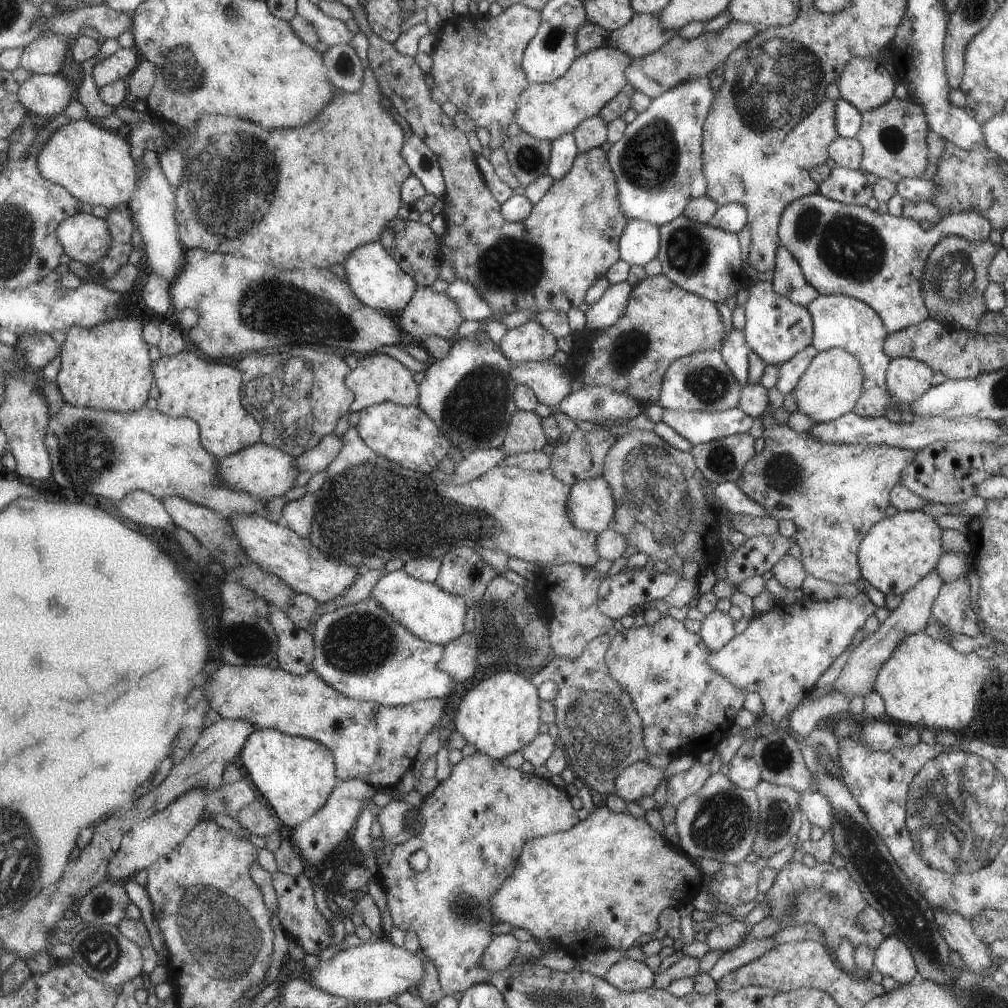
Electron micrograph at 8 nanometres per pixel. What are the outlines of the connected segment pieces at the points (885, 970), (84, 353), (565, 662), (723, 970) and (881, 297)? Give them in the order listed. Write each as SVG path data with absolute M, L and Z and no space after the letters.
M893 934L875 949L873 966L883 976L892 976L900 985L908 984L916 976L916 965L909 945Z
M125 316L122 318L112 319L102 324L97 324L93 327L85 327L76 325L71 327L67 331L67 339L65 343L62 345L62 358L63 358L63 367L59 374L59 387L65 396L65 399L71 405L75 407L86 407L86 408L97 408L97 409L112 409L113 411L130 411L130 410L138 410L138 408L142 408L146 406L146 400L150 398L150 388L152 388L152 382L154 382L154 373L152 360L148 358L148 343L142 340L142 324L138 322L138 320L134 320L134 318L126 318Z
M601 634L588 642L580 656L575 659L555 656L530 678L537 686L547 681L558 685L558 693L552 701L570 768L589 789L607 795L613 792L617 776L631 764L646 761L664 770L673 759L666 751L650 754L645 749L642 721L634 701L626 689L610 676L605 660L608 646L610 636Z
M774 937L748 939L739 947L722 952L718 962L714 964L708 973L715 981L719 981L728 971L733 971L760 958L765 952L772 950L776 945L778 945L778 942Z
M816 192L793 200L781 215L779 227L781 244L796 257L806 280L820 295L838 293L865 301L880 316L890 333L914 326L928 318L926 303L922 304L920 280L924 264L933 248L947 236L959 236L969 241L988 241L992 225L976 211L954 213L932 224L926 232L914 219L895 217L890 213L878 214L868 205L849 205L832 200Z

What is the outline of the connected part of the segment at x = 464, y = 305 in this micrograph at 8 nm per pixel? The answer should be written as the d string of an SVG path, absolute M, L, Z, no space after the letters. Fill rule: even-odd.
M457 278L445 291L452 300L456 301L465 320L483 321L492 318L495 314L495 310L480 296L477 288L466 279Z

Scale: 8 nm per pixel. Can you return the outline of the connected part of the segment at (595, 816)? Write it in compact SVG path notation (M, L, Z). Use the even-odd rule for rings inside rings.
M606 806L596 807L592 813L588 815L585 820L578 821L572 828L566 829L564 832L552 833L546 836L534 837L525 843L524 850L521 852L520 860L517 862L517 867L513 870L508 879L502 883L502 886L494 893L494 896L489 900L490 906L493 909L494 924L501 922L508 922L514 927L527 928L533 934L537 941L546 939L561 940L564 944L574 946L576 942L587 943L589 946L582 948L582 950L608 950L620 949L627 951L636 942L644 941L658 930L658 917L660 913L668 906L684 905L684 902L692 901L700 892L704 876L700 872L698 878L698 867L690 862L690 858L678 854L674 848L668 848L666 852L666 842L664 838L646 822L646 817L636 818L631 813L626 812L616 813Z

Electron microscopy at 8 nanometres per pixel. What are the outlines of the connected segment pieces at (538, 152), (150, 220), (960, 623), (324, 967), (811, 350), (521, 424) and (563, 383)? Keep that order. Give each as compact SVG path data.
M522 132L504 137L502 148L506 151L510 166L522 187L547 173L551 157L551 141L542 140Z
M146 150L143 155L146 165L146 174L139 172L141 179L137 180L137 191L133 194L128 207L134 213L134 222L143 236L144 259L152 273L164 277L172 283L184 271L184 264L188 252L179 238L179 228L175 216L177 208L176 189L167 180L161 168L160 155L154 151Z
M966 577L953 580L952 582L944 582L938 596L932 603L931 616L952 632L971 637L980 634L980 616L974 612L970 605L970 583Z
M383 938L374 943L364 942L355 948L334 951L328 951L322 956L320 966L316 970L310 970L311 983L356 1004L394 999L410 987L420 984L424 978L425 958L421 954L410 952L404 947L396 947Z
M810 344L798 351L792 359L782 363L778 370L778 381L776 388L782 393L787 395L797 385L800 376L807 371L810 363L816 358L818 349Z
M516 410L502 448L508 455L520 455L530 451L542 451L547 442L544 418L534 411Z
M522 361L514 362L514 366L510 369L510 376L517 382L529 386L535 393L539 402L547 404L550 407L557 407L571 392L572 378L568 378L564 373L566 366L561 367L551 363L550 361Z

